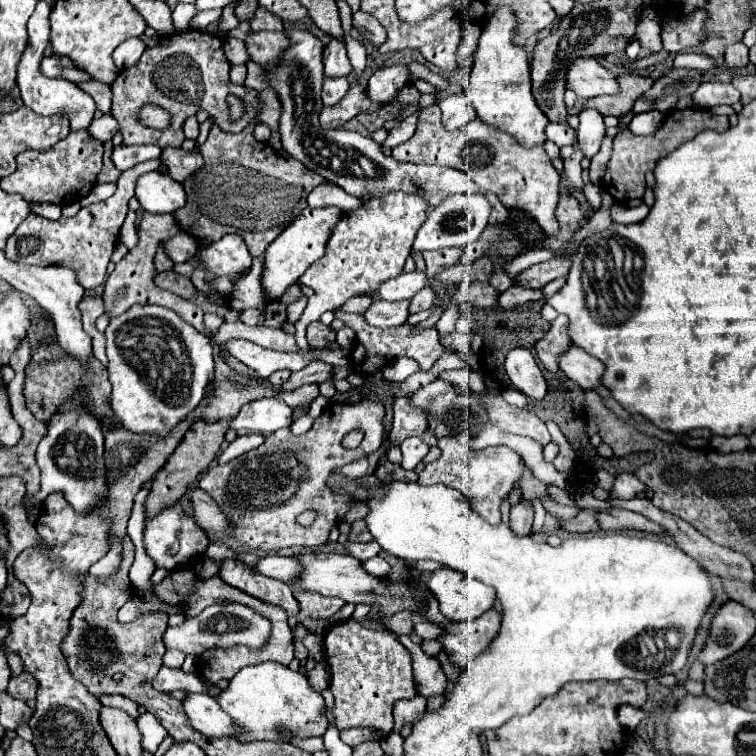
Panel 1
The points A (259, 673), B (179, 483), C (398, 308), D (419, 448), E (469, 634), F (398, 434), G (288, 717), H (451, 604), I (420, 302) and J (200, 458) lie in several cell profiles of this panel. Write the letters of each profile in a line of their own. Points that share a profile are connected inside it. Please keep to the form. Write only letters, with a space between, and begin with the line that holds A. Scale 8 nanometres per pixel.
A G
B J
C
D
E
F
H
I

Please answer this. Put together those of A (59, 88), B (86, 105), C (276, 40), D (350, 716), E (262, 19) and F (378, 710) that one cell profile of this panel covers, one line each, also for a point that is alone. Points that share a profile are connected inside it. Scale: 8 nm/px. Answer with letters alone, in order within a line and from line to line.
A B
C
D F
E

